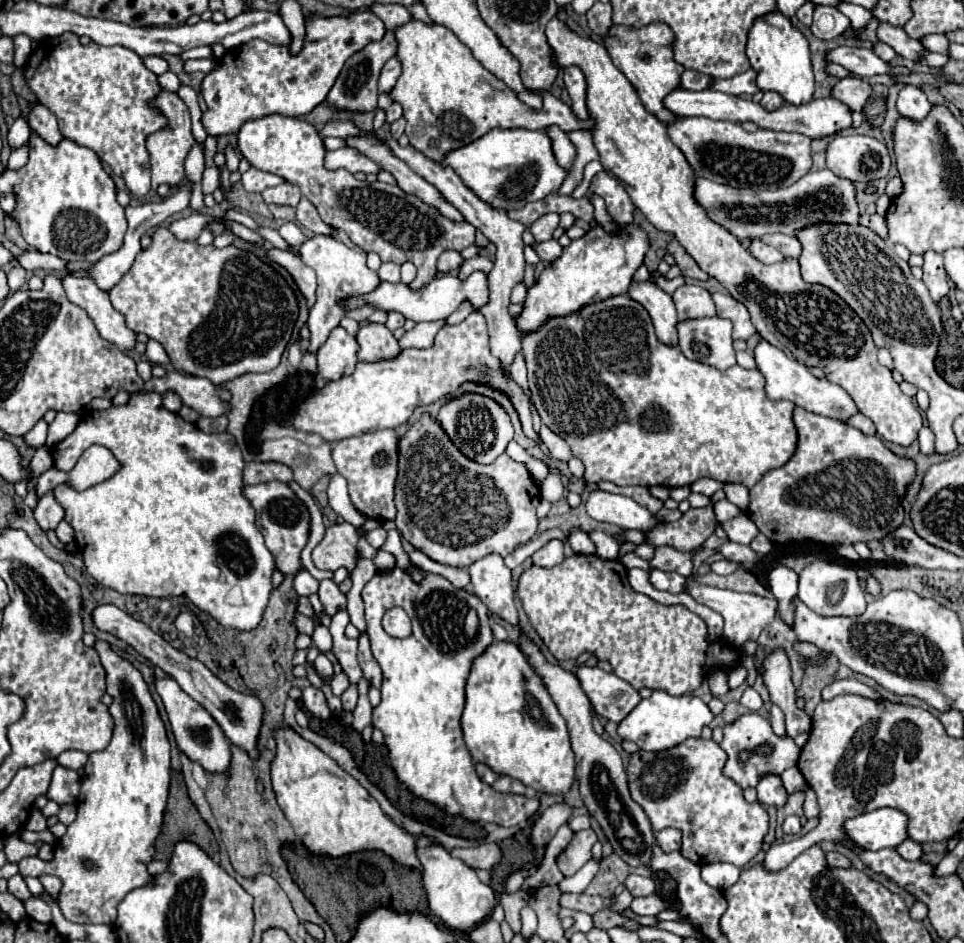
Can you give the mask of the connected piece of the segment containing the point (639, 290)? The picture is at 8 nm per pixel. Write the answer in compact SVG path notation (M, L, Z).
M649 279L641 283L633 281L629 287L629 297L647 309L647 313L653 319L659 341L667 345L677 345L677 313L671 295L667 295L663 289L655 285L655 281Z

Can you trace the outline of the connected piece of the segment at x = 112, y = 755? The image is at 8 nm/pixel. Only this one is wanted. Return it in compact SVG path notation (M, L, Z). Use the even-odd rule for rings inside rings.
M97 641L95 649L101 657L101 665L107 671L107 693L113 697L113 705L109 707L115 721L113 739L103 751L89 755L89 761L85 765L85 777L81 783L81 795L77 801L77 819L67 827L67 833L59 839L53 861L47 863L39 857L25 857L19 861L19 873L23 877L39 877L43 873L59 877L63 887L59 891L57 905L67 921L113 925L117 919L117 905L125 899L125 895L137 887L153 883L153 875L147 871L147 865L153 861L155 839L161 833L163 825L171 765L167 731L141 673L127 659L121 659L117 653L113 653L109 643ZM85 861L89 861L93 869L85 867Z

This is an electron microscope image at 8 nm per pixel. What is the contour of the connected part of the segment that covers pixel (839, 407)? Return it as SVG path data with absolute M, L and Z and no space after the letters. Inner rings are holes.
M759 339L757 347L755 347L755 363L757 363L757 369L761 371L761 375L765 377L765 393L769 399L775 399L775 401L787 399L811 413L831 417L831 419L841 419L841 421L857 413L853 399L839 385L833 385L827 379L813 377L805 365L801 365L795 359L789 359L781 349L773 347L765 339Z

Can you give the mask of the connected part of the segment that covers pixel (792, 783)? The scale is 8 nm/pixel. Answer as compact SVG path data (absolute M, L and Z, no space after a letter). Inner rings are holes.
M797 767L787 769L787 771L781 775L781 779L783 779L783 785L785 785L787 793L801 791L801 789L807 785L807 783L805 783L805 779L803 779L803 775L801 775L801 771L799 771Z

